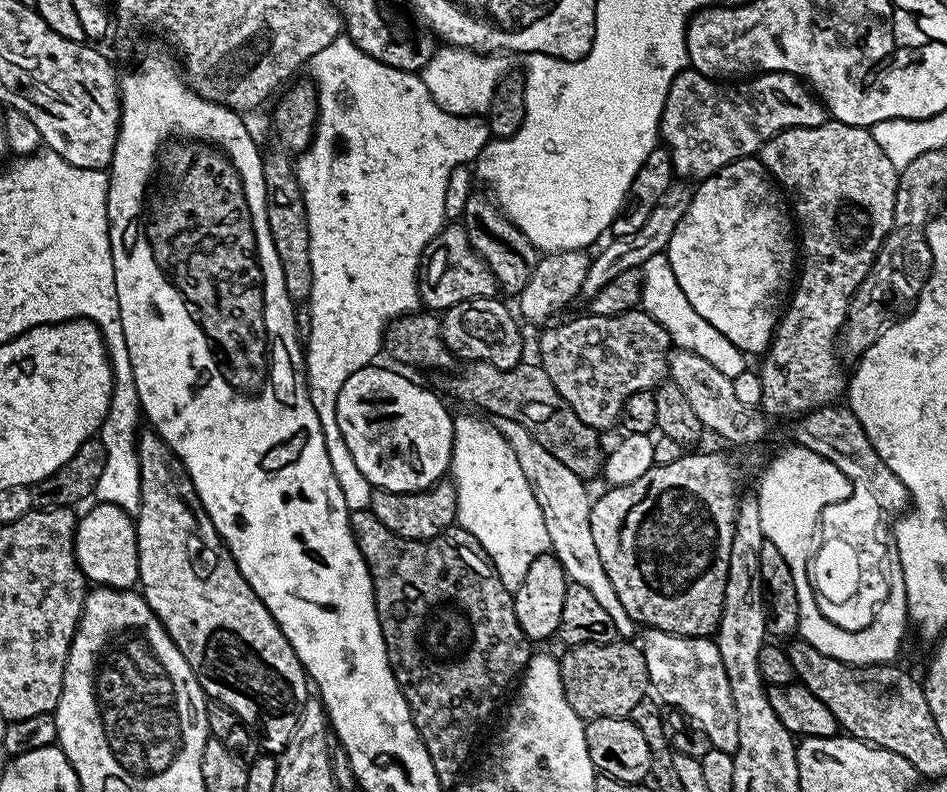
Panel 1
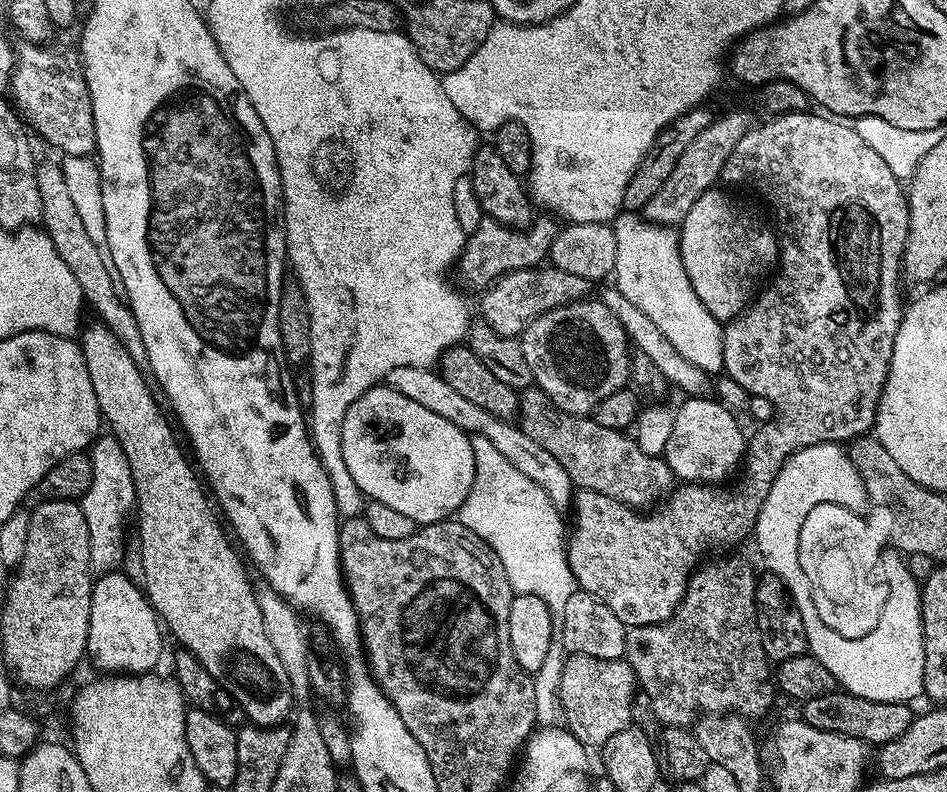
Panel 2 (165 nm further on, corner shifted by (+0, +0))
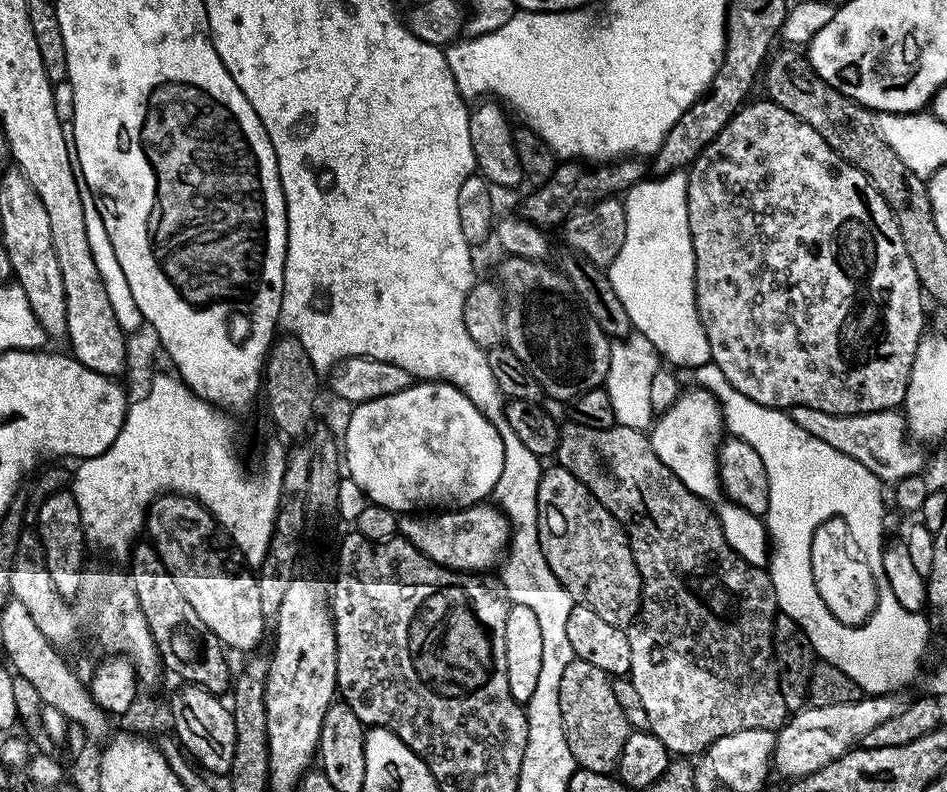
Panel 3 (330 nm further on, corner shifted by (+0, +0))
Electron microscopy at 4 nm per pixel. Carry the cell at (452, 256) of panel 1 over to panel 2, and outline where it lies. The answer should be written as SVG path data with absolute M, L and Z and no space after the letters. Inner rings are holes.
M540 215L533 219L531 226L523 230L507 228L496 220L481 220L478 228L466 236L460 258L454 265L454 272L460 275L461 282L468 288L483 290L508 272L541 267L550 257L550 246L554 246L554 238L558 238L561 225L555 215Z

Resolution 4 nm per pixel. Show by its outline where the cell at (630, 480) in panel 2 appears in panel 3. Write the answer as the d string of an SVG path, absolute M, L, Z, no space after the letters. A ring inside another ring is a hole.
M575 422L565 423L560 429L560 441L554 453L554 460L559 467L566 469L570 474L574 474L574 478L578 478L578 482L582 482L582 486L586 486L590 490L590 494L594 494L594 498L598 498L598 502L602 502L602 506L606 506L606 510L610 510L610 514L628 533L628 545L632 551L634 562L638 566L638 574L640 575L640 591L643 599L640 602L640 610L636 613L636 619L628 625L626 631L630 638L630 678L634 682L634 690L638 690L639 696L642 697L642 706L646 706L646 718L648 719L648 728L662 742L662 746L668 748L669 753L675 754L680 758L692 758L695 752L700 754L707 753L708 748L714 742L718 742L718 738L726 738L726 734L738 734L738 730L758 730L759 728L770 728L779 730L783 728L784 721L788 719L790 713L786 702L782 702L782 694L778 690L778 674L776 673L776 657L772 654L772 631L774 630L774 622L778 615L776 607L776 595L774 594L774 586L772 585L772 577L768 575L764 568L755 568L753 564L748 564L738 554L734 554L734 550L726 542L726 534L722 534L722 526L720 520L716 517L715 511L710 507L709 501L699 500L690 490L686 490L686 486L682 486L682 482L674 475L672 471L665 466L658 458L658 454L654 454L652 449L652 441L641 429L627 428L621 424L616 424L610 428L591 428L590 426L582 426Z

